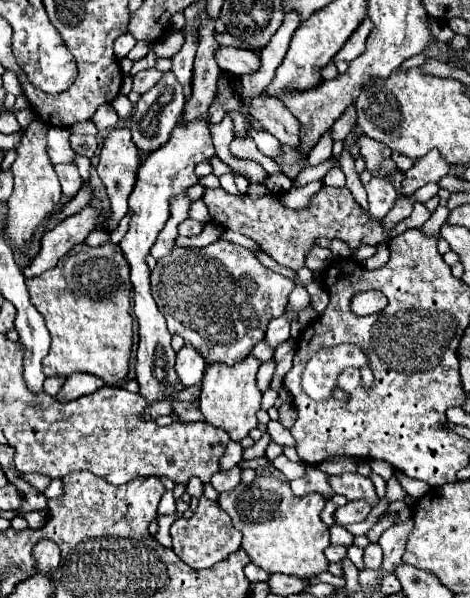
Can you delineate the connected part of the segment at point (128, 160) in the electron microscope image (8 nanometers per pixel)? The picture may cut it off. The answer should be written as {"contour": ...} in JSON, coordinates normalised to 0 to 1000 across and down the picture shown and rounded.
{"contour":[[[260,212],[260,216],[238,216],[230,222],[230,229],[221,232],[221,242],[213,249],[213,273],[209,273],[209,293],[213,299],[221,303],[226,309],[226,319],[230,319],[230,333],[234,333],[234,346],[238,346],[238,360],[243,363],[230,363],[230,386],[243,386],[255,373],[255,366],[268,360],[272,353],[272,326],[281,323],[281,313],[289,306],[289,286],[298,279],[298,269],[294,269],[294,249],[281,236],[281,222],[272,212]]]}

